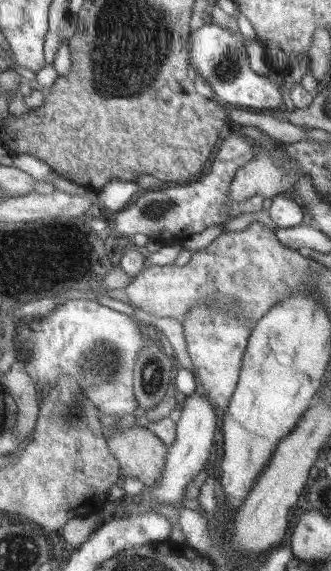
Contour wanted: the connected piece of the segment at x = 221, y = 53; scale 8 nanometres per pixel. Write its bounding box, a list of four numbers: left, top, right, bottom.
[189,22,283,110]

